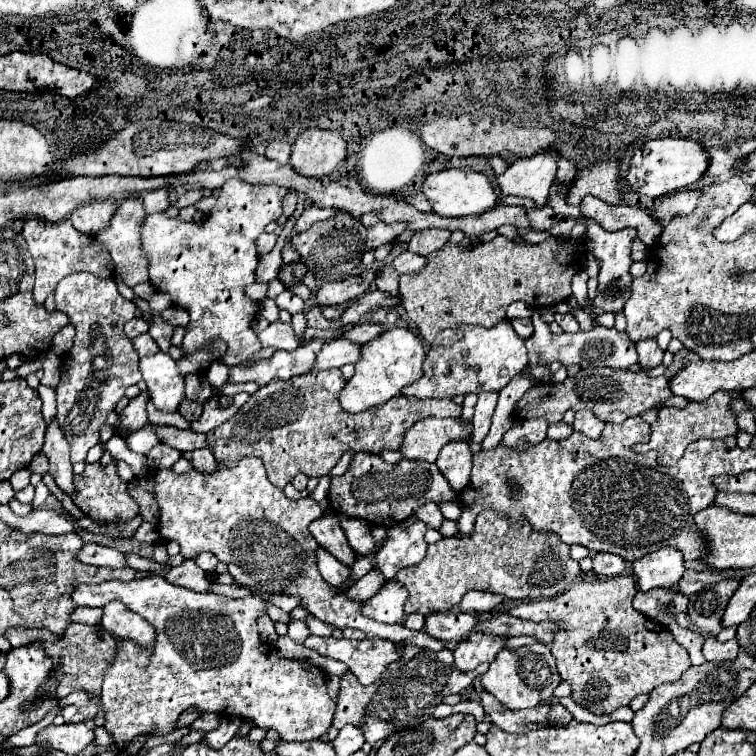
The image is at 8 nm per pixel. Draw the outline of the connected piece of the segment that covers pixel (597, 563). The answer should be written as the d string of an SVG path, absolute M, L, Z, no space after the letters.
M598 552L594 558L594 572L600 576L618 576L626 572L626 562L616 556L616 554L608 554L608 552Z

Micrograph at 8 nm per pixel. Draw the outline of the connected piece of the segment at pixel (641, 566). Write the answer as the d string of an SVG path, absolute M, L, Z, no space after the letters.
M664 546L654 550L630 564L632 574L640 590L650 590L654 586L676 586L684 574L684 558L678 550Z

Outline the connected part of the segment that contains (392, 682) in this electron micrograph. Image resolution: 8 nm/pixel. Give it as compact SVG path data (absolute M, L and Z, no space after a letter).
M406 646L400 658L392 662L392 666L388 666L388 670L384 670L384 674L370 686L362 686L348 670L340 676L338 706L334 712L332 726L338 730L346 724L358 726L360 730L364 730L366 742L376 744L378 740L386 740L394 732L420 726L420 722L432 716L434 706L438 706L444 696L460 694L478 676L482 676L488 666L489 663L484 663L470 672L462 672L456 668L454 652L448 648L434 652L418 646Z

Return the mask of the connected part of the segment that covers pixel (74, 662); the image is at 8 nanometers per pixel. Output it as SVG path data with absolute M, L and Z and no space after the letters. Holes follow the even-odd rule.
M70 624L62 636L52 634L50 630L44 628L10 628L6 632L8 642L12 648L20 648L30 642L44 642L44 648L48 650L56 676L58 676L58 698L66 698L74 690L86 690L94 696L100 694L104 670L108 668L110 660L116 654L116 640L106 632L102 626L86 626L86 624ZM100 648L100 650L98 650Z

